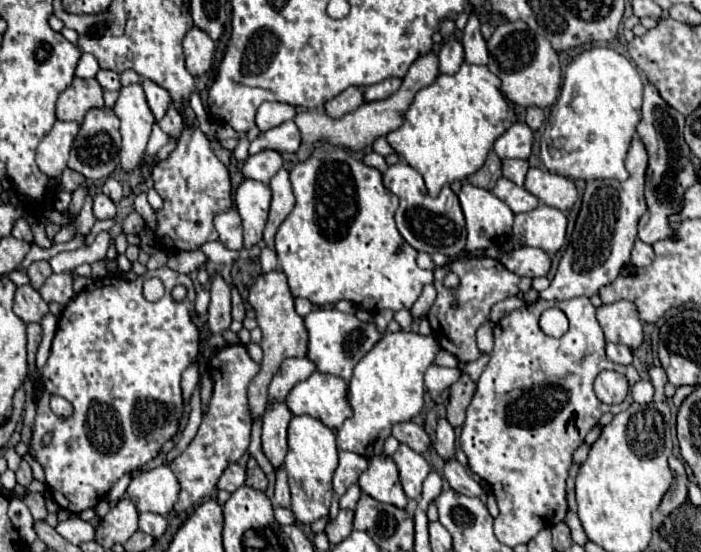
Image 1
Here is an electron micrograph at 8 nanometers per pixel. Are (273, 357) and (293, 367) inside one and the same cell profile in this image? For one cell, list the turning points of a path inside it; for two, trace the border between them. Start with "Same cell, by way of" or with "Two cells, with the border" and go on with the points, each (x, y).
Two cells, with the border (269, 405), (268, 390), (270, 382), (276, 375), (276, 372), (278, 372), (282, 362), (291, 357), (307, 357)

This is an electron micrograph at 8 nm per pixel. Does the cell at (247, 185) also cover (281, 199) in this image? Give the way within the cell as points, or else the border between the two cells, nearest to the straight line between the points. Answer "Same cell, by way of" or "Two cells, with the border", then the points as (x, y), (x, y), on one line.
Two cells, with the border (263, 240), (263, 231), (267, 224), (272, 199), (272, 193), (269, 183)

